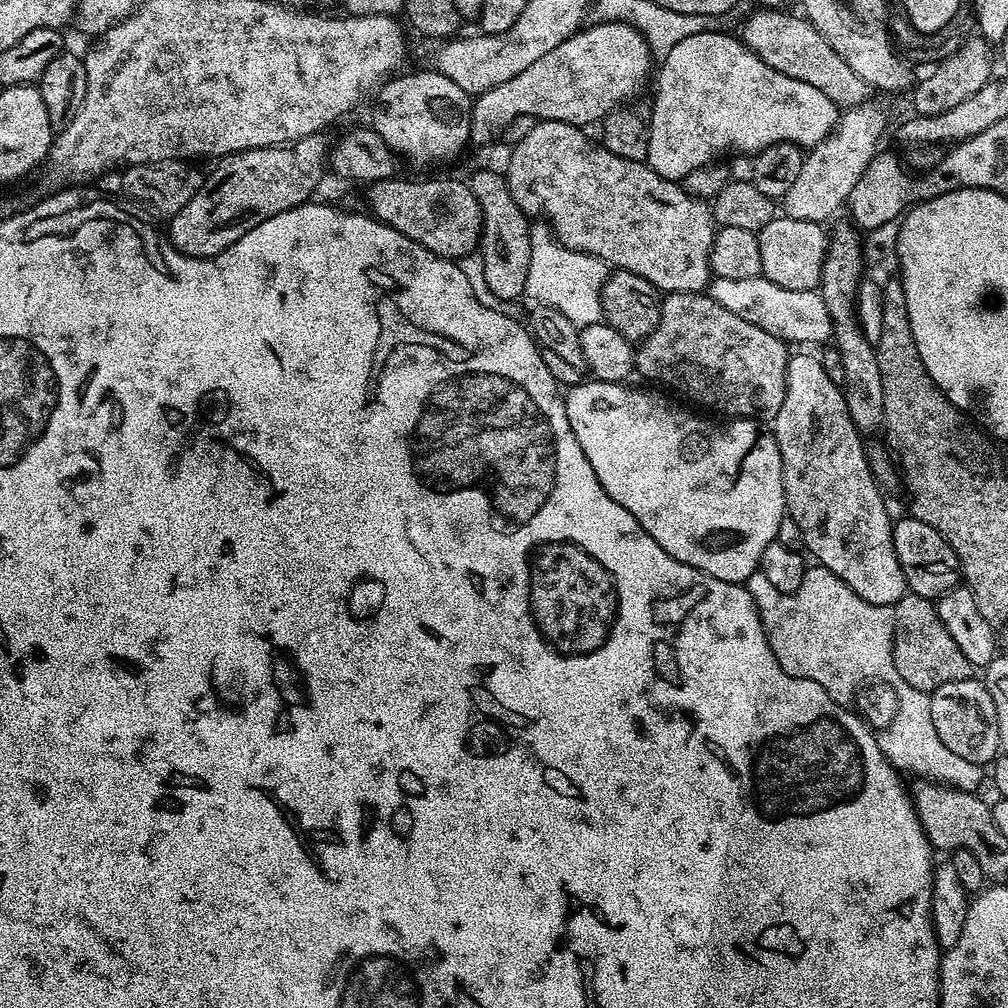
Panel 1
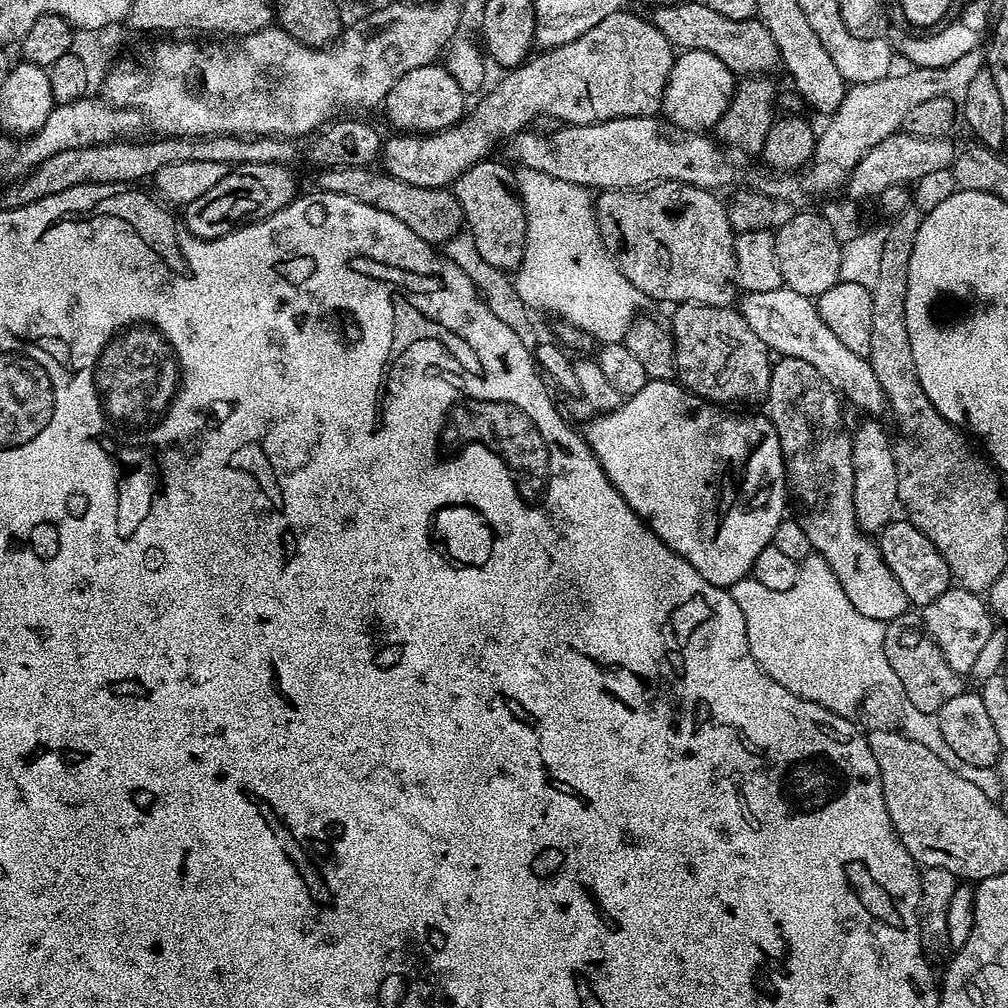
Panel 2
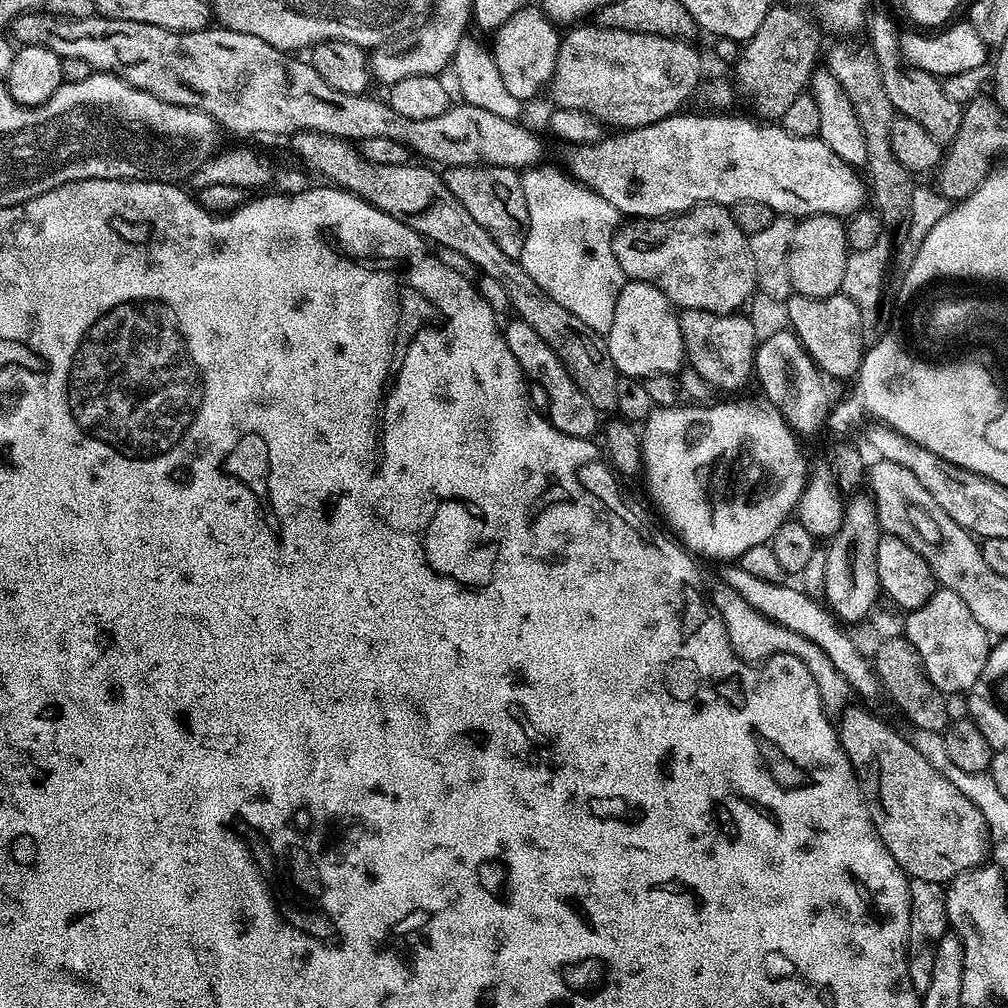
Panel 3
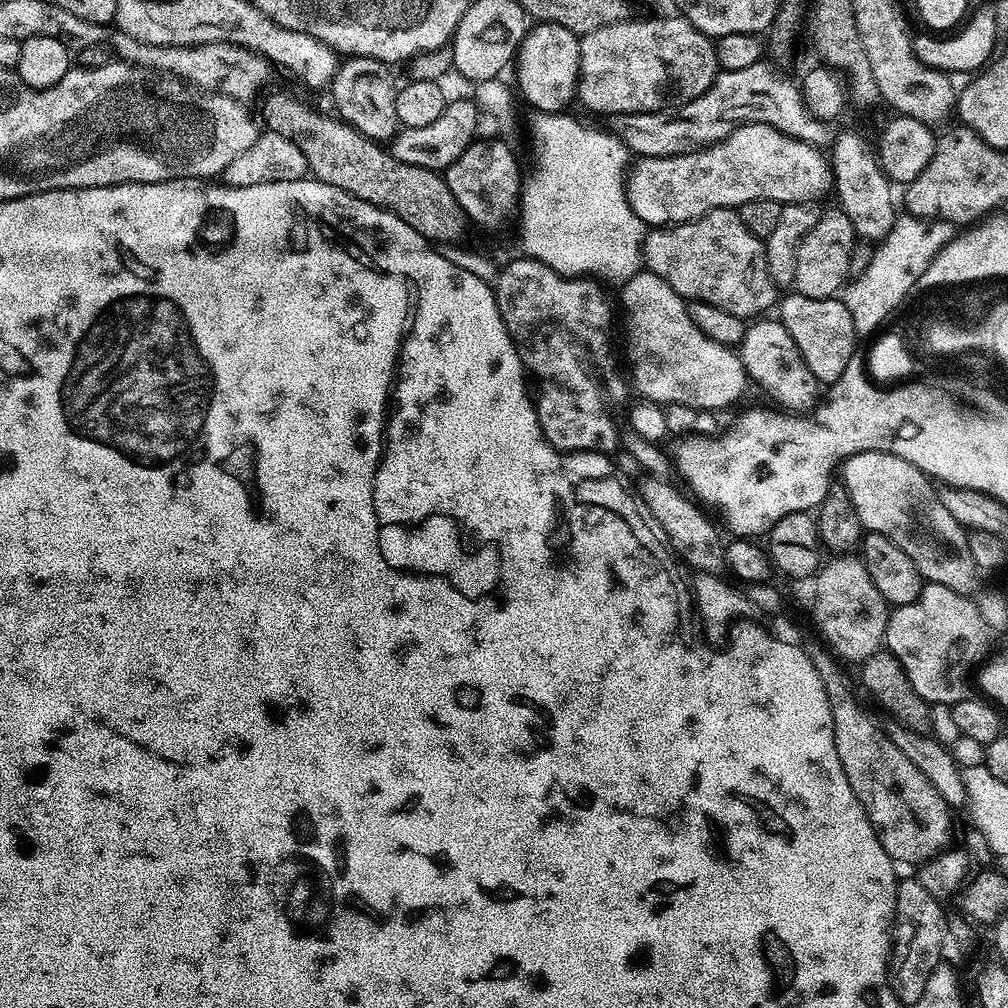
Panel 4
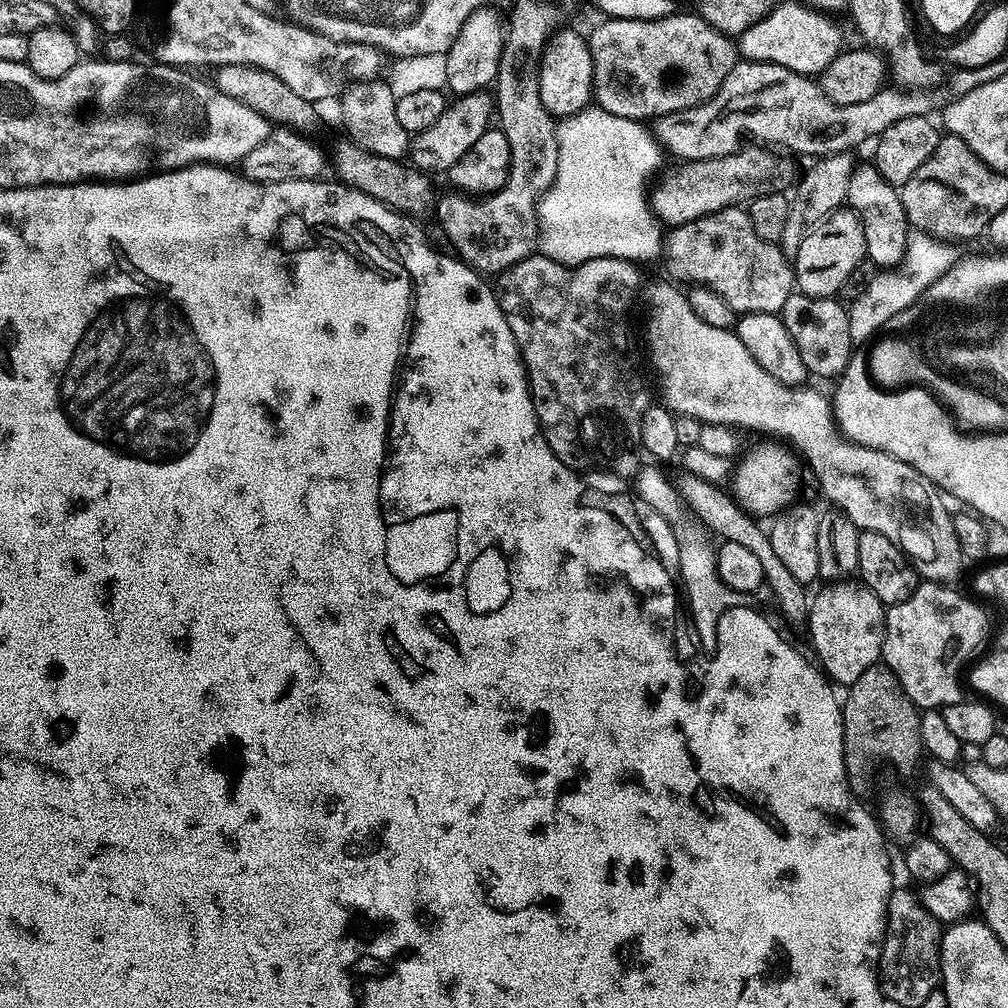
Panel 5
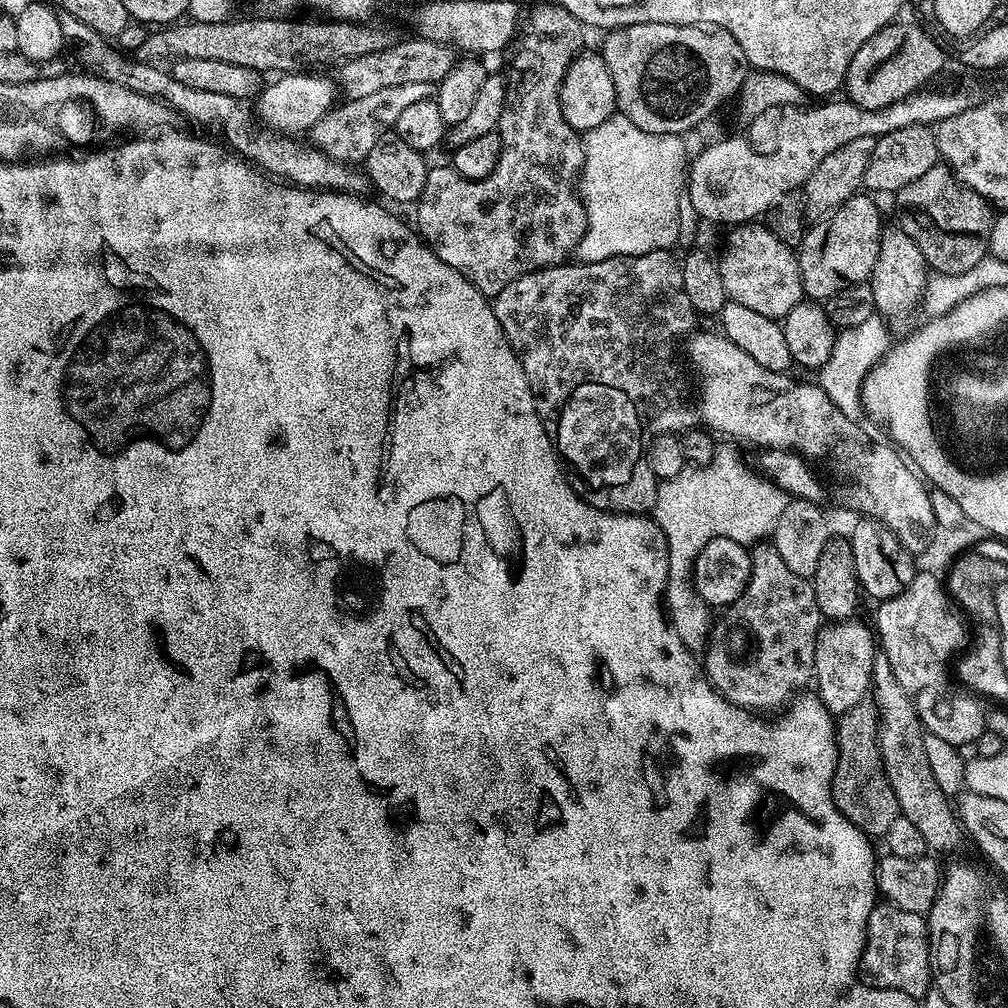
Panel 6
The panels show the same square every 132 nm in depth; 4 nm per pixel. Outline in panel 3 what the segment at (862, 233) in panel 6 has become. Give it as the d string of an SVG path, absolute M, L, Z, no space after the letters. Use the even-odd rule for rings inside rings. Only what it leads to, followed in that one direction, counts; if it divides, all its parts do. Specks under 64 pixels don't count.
M825 212L817 216L803 217L790 238L788 251L793 293L798 296L809 296L815 300L837 295L842 289L842 278L846 274L849 251L846 224L841 217L827 216Z

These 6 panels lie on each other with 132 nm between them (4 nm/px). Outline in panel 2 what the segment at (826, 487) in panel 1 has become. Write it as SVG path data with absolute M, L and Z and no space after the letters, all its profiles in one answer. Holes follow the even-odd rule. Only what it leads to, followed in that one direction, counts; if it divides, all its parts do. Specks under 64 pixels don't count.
M792 356L777 359L772 365L772 381L768 387L767 415L780 439L791 487L809 504L820 508L828 524L807 525L813 549L834 570L846 598L854 602L854 610L866 618L899 620L910 605L898 578L884 561L875 543L864 540L856 519L852 500L854 470L852 469L852 437L845 431L841 416L842 400L837 391L820 376L817 369Z

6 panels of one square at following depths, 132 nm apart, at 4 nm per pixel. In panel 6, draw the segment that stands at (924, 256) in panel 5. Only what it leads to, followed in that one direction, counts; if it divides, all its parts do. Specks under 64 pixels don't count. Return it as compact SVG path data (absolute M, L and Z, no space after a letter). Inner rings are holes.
M874 314L866 318L866 322L858 322L858 326L837 331L834 350L830 350L830 358L826 358L826 362L818 370L818 383L820 389L830 398L830 402L842 414L853 418L861 415L861 391L865 381L890 347L887 327L889 328L889 325L879 315Z

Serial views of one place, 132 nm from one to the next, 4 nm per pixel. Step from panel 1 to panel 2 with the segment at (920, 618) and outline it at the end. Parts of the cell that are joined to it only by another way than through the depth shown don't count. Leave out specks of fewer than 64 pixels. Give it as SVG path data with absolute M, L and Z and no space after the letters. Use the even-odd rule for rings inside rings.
M908 618L887 621L884 630L886 662L890 662L894 674L898 674L898 682L902 682L906 698L910 698L918 710L936 714L942 706L946 706L946 702L950 702L950 698L958 698L958 694L966 691L965 677L946 662L939 646L919 623L916 624L911 624Z

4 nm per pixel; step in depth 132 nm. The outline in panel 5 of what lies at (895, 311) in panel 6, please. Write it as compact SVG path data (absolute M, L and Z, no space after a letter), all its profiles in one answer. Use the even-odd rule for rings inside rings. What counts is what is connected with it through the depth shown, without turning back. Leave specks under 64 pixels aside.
M861 163L852 173L847 203L860 215L862 230L866 234L866 256L880 270L892 270L904 261L910 235L906 210L900 201L897 185L887 184L882 174L871 163Z

